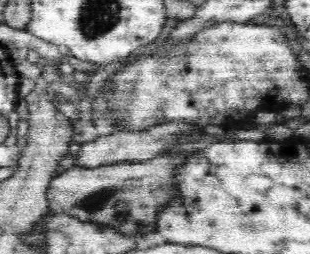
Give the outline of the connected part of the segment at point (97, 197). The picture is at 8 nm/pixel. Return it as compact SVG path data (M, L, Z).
M162 157L142 162L120 162L100 167L72 166L57 175L48 186L52 211L62 211L83 221L104 224L124 236L142 237L155 231L157 213L174 198L174 169L182 157Z

